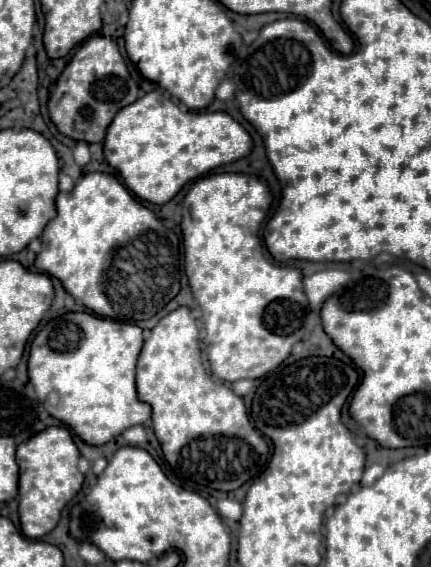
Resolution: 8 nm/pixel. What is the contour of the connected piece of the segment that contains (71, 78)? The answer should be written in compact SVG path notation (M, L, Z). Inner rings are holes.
M93 35L87 39L59 75L49 95L49 117L53 125L67 137L87 143L103 143L105 131L113 115L139 97L139 87L127 71L127 65L113 39Z

